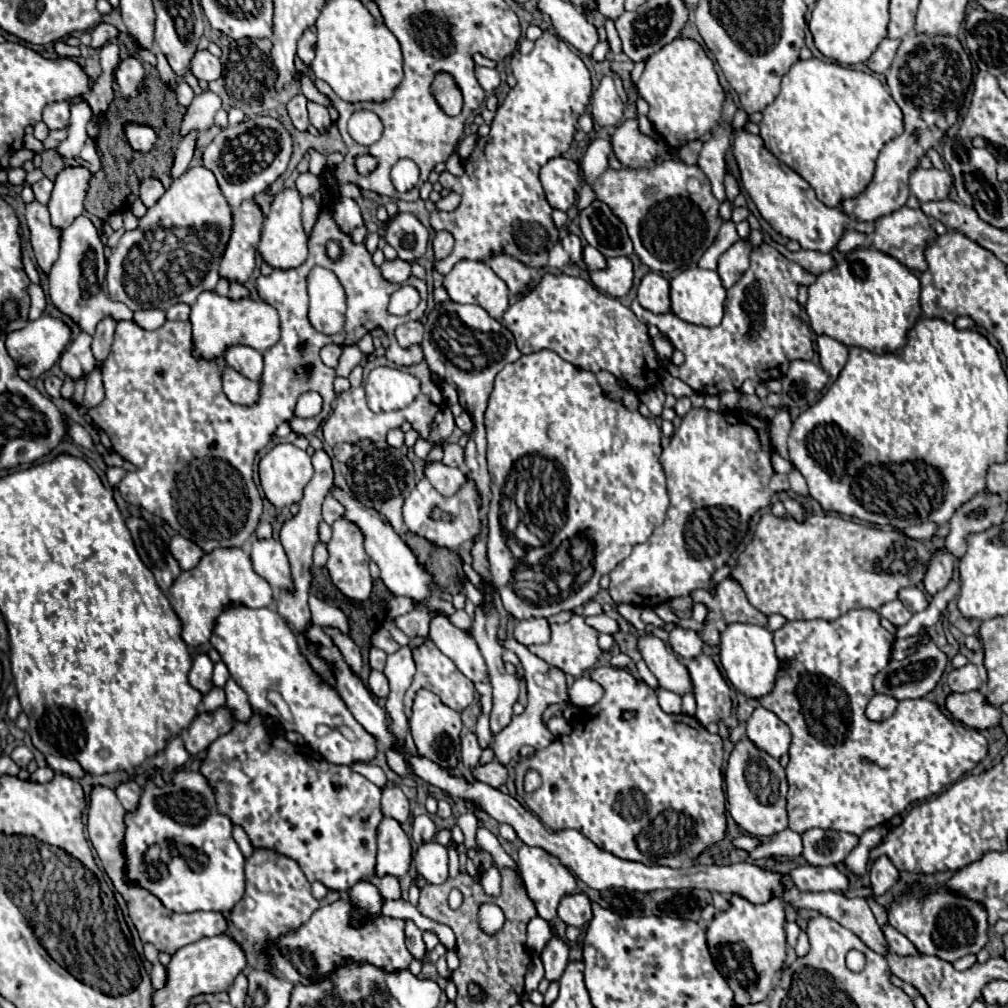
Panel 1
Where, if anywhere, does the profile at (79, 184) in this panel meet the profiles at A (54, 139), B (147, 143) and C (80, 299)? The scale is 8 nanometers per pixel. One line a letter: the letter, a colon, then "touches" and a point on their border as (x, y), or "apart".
A: apart
B: apart
C: touches (73, 221)

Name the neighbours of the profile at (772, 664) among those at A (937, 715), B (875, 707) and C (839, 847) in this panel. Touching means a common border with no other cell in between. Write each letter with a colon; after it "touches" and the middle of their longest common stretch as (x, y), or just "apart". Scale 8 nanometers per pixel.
A: touches (778, 668)
B: apart
C: apart

